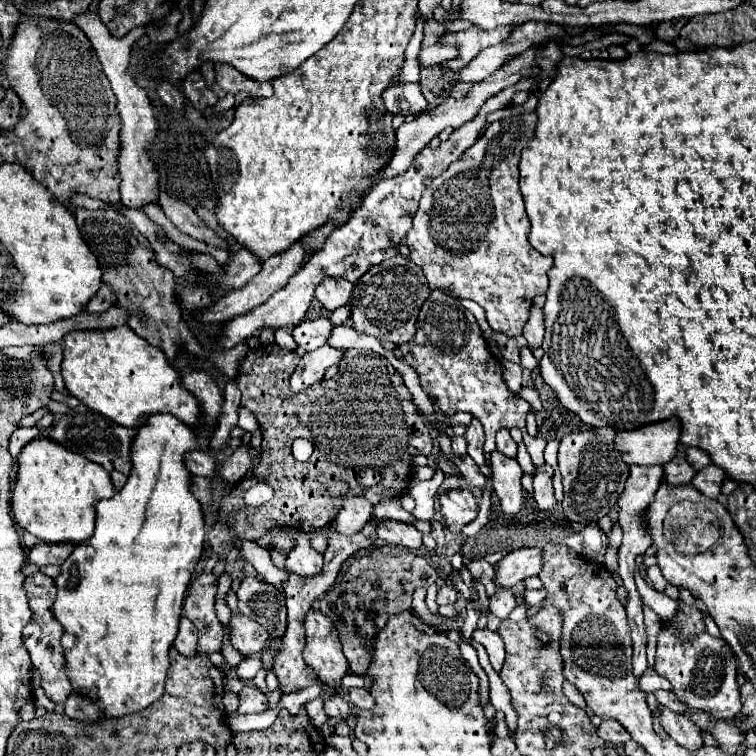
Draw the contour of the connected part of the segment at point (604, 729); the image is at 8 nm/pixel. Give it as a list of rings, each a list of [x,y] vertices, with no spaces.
[[[602,721],[602,725],[598,727],[598,737],[612,745],[624,745],[626,741],[630,741],[630,733],[618,721]]]

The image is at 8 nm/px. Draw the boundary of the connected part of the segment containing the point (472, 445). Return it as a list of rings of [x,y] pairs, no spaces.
[[[476,417],[472,419],[472,423],[466,429],[466,441],[468,441],[468,455],[478,463],[484,465],[484,429],[480,425],[480,421],[476,421]]]

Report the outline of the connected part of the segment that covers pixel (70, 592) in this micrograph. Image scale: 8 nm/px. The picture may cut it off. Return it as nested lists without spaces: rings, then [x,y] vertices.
[[[180,357],[172,367],[180,371],[184,389],[198,399],[204,427],[190,427],[174,415],[154,413],[136,429],[136,441],[132,441],[130,453],[132,469],[126,485],[114,497],[96,505],[96,529],[92,537],[74,549],[74,553],[62,563],[62,573],[54,579],[58,595],[52,613],[66,631],[60,641],[66,649],[66,673],[74,691],[96,701],[108,717],[142,711],[162,695],[170,667],[168,649],[178,633],[182,601],[204,549],[204,517],[200,503],[190,491],[192,475],[184,469],[184,453],[208,447],[220,419],[224,395],[216,377],[204,369],[190,367],[192,361],[196,361],[196,357]]]

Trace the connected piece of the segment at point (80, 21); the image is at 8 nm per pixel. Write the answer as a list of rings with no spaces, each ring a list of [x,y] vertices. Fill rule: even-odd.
[[[94,11],[82,13],[80,17],[76,17],[74,23],[92,41],[94,51],[96,51],[96,55],[98,55],[102,67],[104,67],[104,73],[110,79],[112,91],[118,99],[118,111],[120,111],[120,117],[122,117],[122,147],[120,147],[120,157],[118,157],[120,175],[122,175],[122,183],[120,183],[122,203],[130,209],[138,209],[142,205],[156,203],[158,201],[158,185],[156,185],[158,173],[154,169],[154,163],[152,163],[150,151],[148,151],[148,147],[154,141],[156,123],[154,123],[152,105],[148,101],[146,91],[142,87],[138,87],[134,77],[130,75],[130,49],[132,49],[132,43],[144,35],[144,27],[136,27],[136,29],[132,29],[132,33],[128,33],[128,37],[116,39],[108,33],[106,25],[100,21],[100,17]]]

